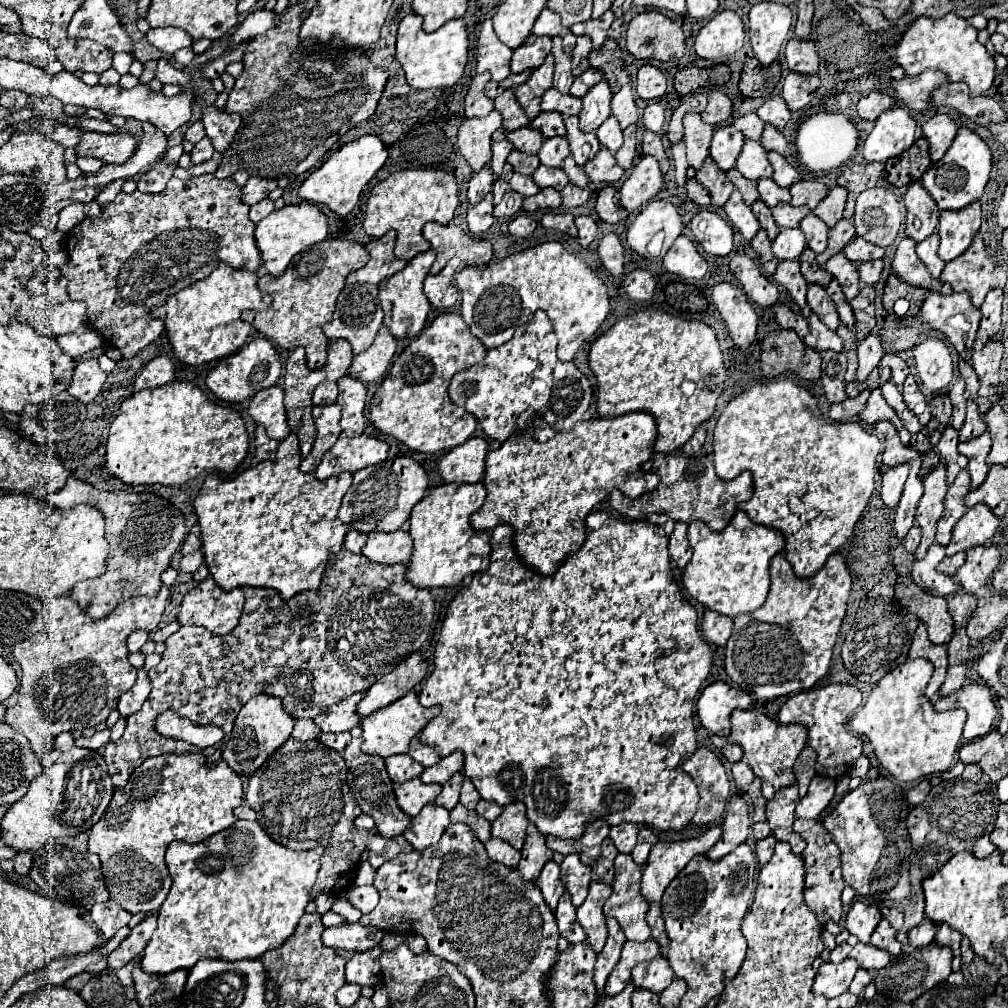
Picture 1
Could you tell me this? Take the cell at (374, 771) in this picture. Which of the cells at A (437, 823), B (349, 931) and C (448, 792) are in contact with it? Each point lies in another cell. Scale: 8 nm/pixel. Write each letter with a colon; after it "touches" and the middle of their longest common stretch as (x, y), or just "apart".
A: touches (407, 826)
B: apart
C: apart

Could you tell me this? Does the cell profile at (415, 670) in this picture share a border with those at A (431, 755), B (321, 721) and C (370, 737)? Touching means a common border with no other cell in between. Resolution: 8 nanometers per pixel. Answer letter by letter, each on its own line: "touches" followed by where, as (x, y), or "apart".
A: apart
B: touches (356, 707)
C: touches (387, 704)

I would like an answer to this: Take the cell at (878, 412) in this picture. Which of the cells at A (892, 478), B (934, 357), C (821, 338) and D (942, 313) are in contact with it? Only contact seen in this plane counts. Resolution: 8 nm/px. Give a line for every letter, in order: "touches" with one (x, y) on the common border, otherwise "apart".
A: apart
B: apart
C: apart
D: apart

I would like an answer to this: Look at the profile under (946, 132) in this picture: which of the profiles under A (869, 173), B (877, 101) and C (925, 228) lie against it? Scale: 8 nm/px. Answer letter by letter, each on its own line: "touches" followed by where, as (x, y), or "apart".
A: apart
B: apart
C: apart

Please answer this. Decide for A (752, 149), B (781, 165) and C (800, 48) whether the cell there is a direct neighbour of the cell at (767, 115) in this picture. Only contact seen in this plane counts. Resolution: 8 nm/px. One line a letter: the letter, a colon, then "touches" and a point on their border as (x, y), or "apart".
A: apart
B: apart
C: apart

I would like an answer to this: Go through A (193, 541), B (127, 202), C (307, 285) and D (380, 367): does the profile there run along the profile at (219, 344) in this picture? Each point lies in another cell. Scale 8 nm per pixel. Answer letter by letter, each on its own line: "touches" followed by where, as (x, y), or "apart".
A: apart
B: touches (191, 284)
C: touches (256, 309)
D: apart

